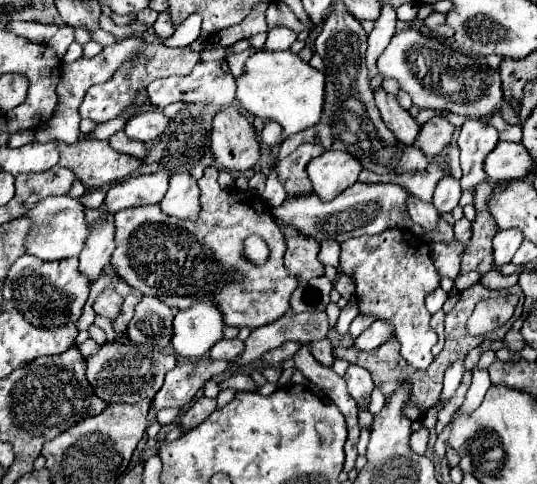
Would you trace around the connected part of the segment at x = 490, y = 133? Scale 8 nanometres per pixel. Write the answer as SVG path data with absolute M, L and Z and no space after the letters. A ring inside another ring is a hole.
M466 120L460 128L458 148L460 148L460 163L464 176L460 178L462 190L474 188L476 184L484 182L488 176L484 172L484 160L498 144L498 132L494 126Z

